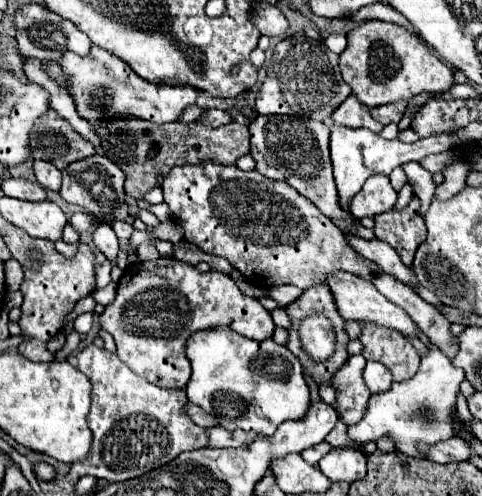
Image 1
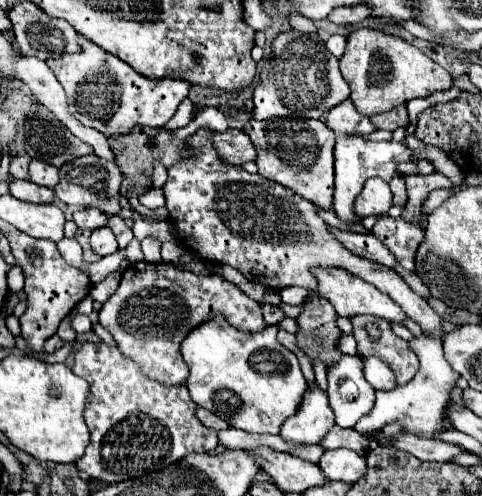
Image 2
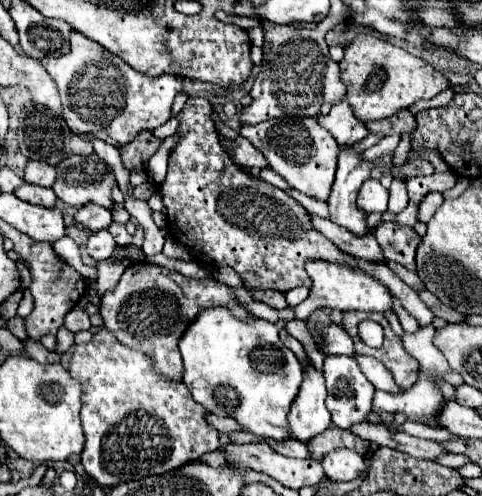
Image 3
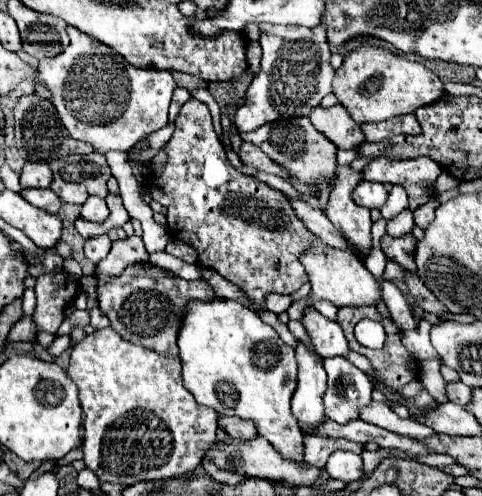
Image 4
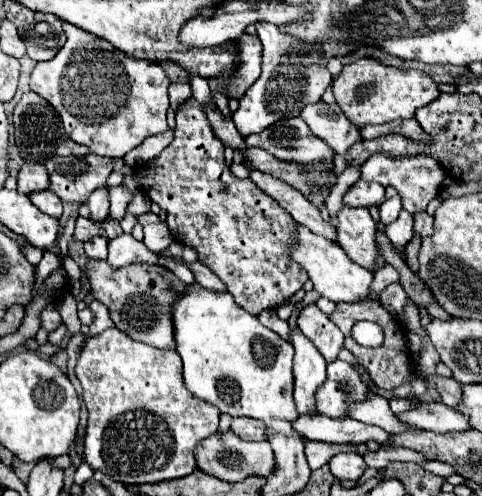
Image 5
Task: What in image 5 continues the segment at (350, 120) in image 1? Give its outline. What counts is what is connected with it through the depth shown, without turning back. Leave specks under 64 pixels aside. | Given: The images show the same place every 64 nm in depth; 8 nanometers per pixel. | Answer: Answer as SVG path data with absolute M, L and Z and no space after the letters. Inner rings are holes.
M322 100L318 104L306 106L300 116L312 128L312 132L322 138L334 152L344 154L362 140L360 130L344 116L340 106L328 106Z

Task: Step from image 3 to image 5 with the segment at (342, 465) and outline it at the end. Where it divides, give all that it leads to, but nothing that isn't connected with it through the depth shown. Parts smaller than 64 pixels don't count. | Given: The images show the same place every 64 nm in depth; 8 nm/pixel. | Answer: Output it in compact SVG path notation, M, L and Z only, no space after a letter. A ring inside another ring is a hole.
M340 452L330 458L328 466L336 480L358 480L366 470L362 456L356 452Z

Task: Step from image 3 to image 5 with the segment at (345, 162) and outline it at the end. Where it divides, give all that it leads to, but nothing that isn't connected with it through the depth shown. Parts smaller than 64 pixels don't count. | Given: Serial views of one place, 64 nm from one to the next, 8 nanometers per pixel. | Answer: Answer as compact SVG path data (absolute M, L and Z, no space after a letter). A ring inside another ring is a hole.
M342 206L336 214L336 230L338 230L338 244L342 250L364 268L372 270L376 260L376 222L372 220L368 208L352 208Z

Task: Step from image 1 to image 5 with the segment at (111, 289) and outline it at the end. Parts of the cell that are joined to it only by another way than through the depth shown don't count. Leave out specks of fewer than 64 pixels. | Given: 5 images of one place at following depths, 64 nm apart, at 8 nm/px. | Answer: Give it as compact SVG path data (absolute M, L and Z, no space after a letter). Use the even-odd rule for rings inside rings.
M120 234L118 238L110 240L108 244L108 264L112 268L128 266L132 262L144 260L146 264L156 264L158 256L150 252L140 240L136 240L132 234Z

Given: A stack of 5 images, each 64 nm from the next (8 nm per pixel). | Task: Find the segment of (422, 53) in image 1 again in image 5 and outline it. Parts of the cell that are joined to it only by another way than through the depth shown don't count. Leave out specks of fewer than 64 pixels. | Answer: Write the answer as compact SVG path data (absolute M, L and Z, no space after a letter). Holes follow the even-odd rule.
M360 58L346 64L334 78L332 92L342 112L358 128L366 124L384 124L398 118L412 118L416 108L422 108L440 96L438 84L426 72L394 68L376 58Z

